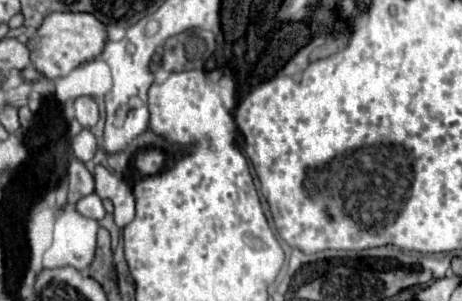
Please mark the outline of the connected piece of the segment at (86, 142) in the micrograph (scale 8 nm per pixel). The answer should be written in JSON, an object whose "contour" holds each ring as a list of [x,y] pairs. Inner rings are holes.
{"contour":[[[82,129],[72,141],[70,141],[70,147],[72,147],[72,153],[80,159],[80,161],[90,161],[98,149],[98,141],[96,137],[88,131],[88,129]]]}

